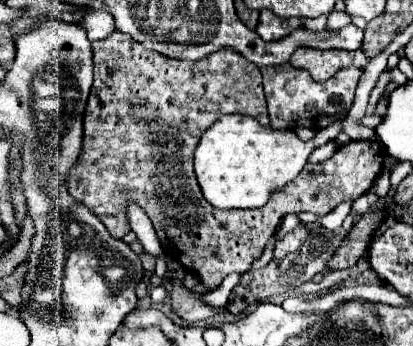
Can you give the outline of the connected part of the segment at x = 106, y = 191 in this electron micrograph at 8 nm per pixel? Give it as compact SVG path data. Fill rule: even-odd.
M113 32L105 40L93 42L93 64L95 82L83 118L83 152L79 154L67 176L67 188L71 196L91 208L91 212L107 226L107 230L115 238L123 238L129 232L125 214L127 200L137 202L151 218L165 254L197 274L211 290L217 288L227 274L243 274L251 268L251 264L263 254L265 244L287 212L313 212L317 216L325 216L337 204L345 200L357 200L359 196L367 194L373 186L375 176L381 172L383 148L379 148L375 140L349 142L347 146L339 146L329 160L321 164L307 164L301 174L291 184L287 184L287 188L283 188L283 192L275 192L267 206L259 210L213 208L203 198L203 192L195 180L193 152L203 132L209 130L211 124L215 124L221 116L239 112L253 116L263 126L269 124L259 68L233 48L221 48L195 62L173 60L161 56L155 50L143 48L137 40L123 32Z

